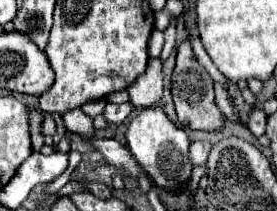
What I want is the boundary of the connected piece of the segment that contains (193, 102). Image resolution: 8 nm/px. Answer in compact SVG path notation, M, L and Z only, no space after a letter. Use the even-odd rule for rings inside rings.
M189 40L181 42L181 46L177 46L177 64L175 64L173 78L171 78L171 94L173 94L173 102L175 102L179 122L183 126L187 126L191 130L207 130L207 132L223 130L225 116L221 114L221 110L215 104L213 80L207 74L207 70L197 62Z

